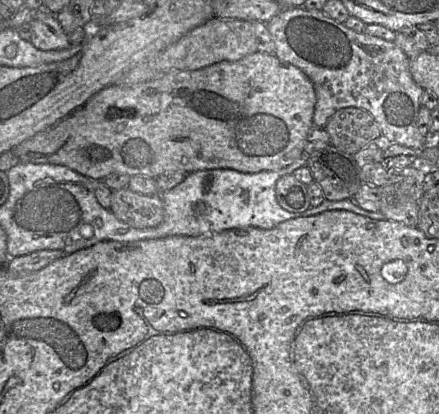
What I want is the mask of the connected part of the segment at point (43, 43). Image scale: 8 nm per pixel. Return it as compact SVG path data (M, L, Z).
M46 9L35 11L35 16L30 22L30 31L30 42L39 50L63 50L71 47L57 16Z

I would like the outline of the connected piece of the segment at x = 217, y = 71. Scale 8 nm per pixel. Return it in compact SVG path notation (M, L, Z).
M257 51L237 61L221 61L197 70L172 69L157 79L132 86L123 85L119 82L111 84L97 92L83 106L58 121L55 125L23 141L10 151L20 162L64 165L95 181L102 181L111 174L157 178L170 171L192 173L210 169L232 169L250 174L261 171L278 171L293 164L305 151L308 135L314 126L313 118L316 102L314 84L300 68L281 61L275 54Z

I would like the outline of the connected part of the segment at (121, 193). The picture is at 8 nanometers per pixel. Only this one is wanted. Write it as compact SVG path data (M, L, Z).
M128 187L112 192L109 210L119 220L136 229L157 227L164 219L162 195L143 195Z

